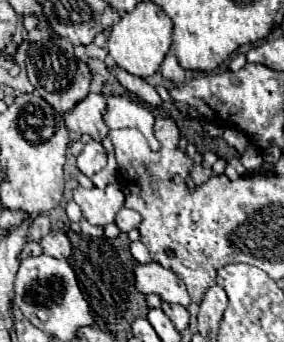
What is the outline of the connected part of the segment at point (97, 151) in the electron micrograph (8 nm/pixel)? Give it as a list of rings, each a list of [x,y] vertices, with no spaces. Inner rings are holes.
[[[88,142],[78,156],[78,168],[82,174],[92,178],[96,172],[100,172],[106,166],[106,150],[100,142]]]

